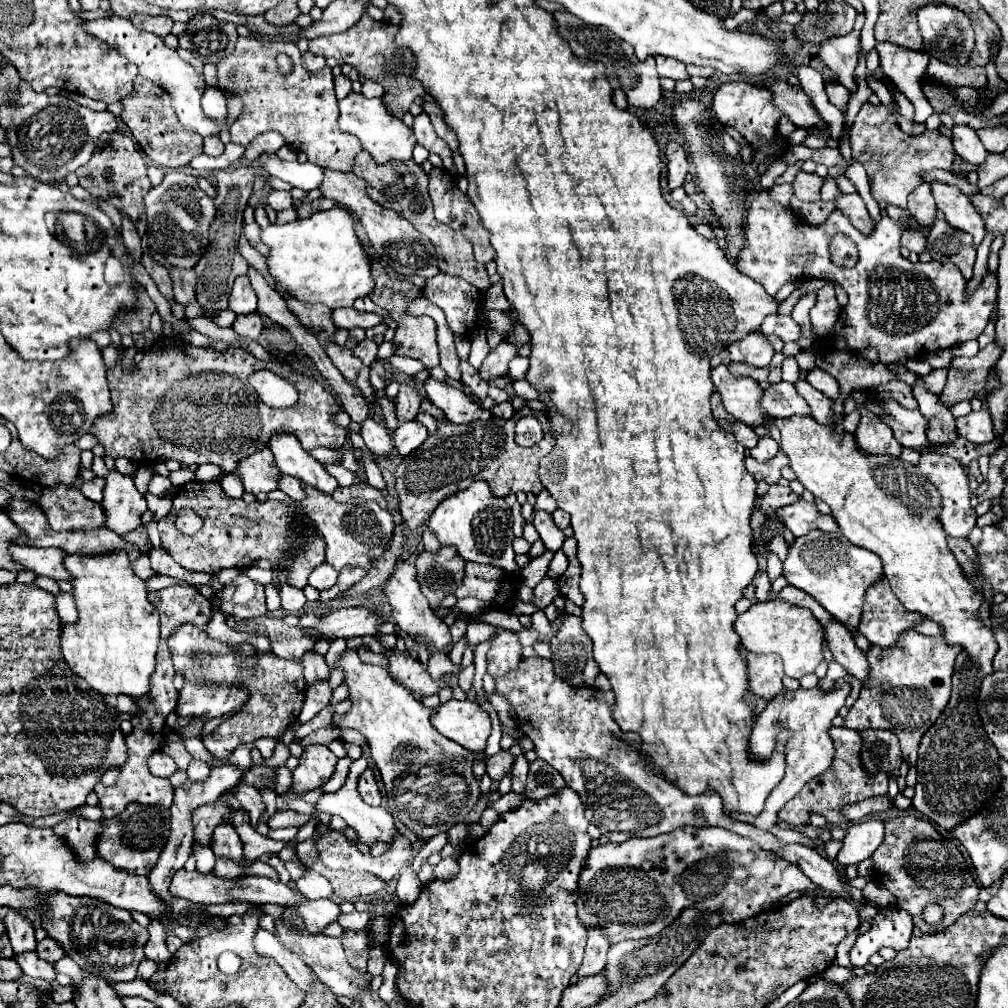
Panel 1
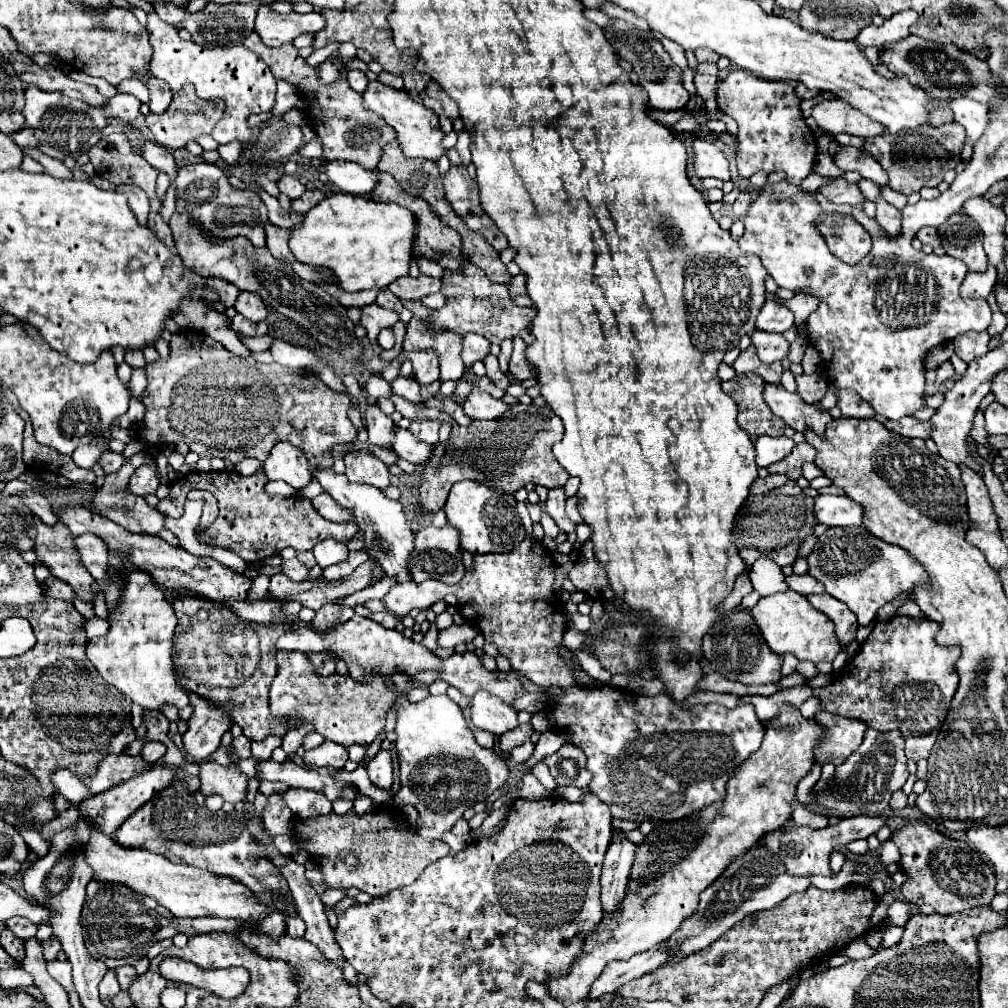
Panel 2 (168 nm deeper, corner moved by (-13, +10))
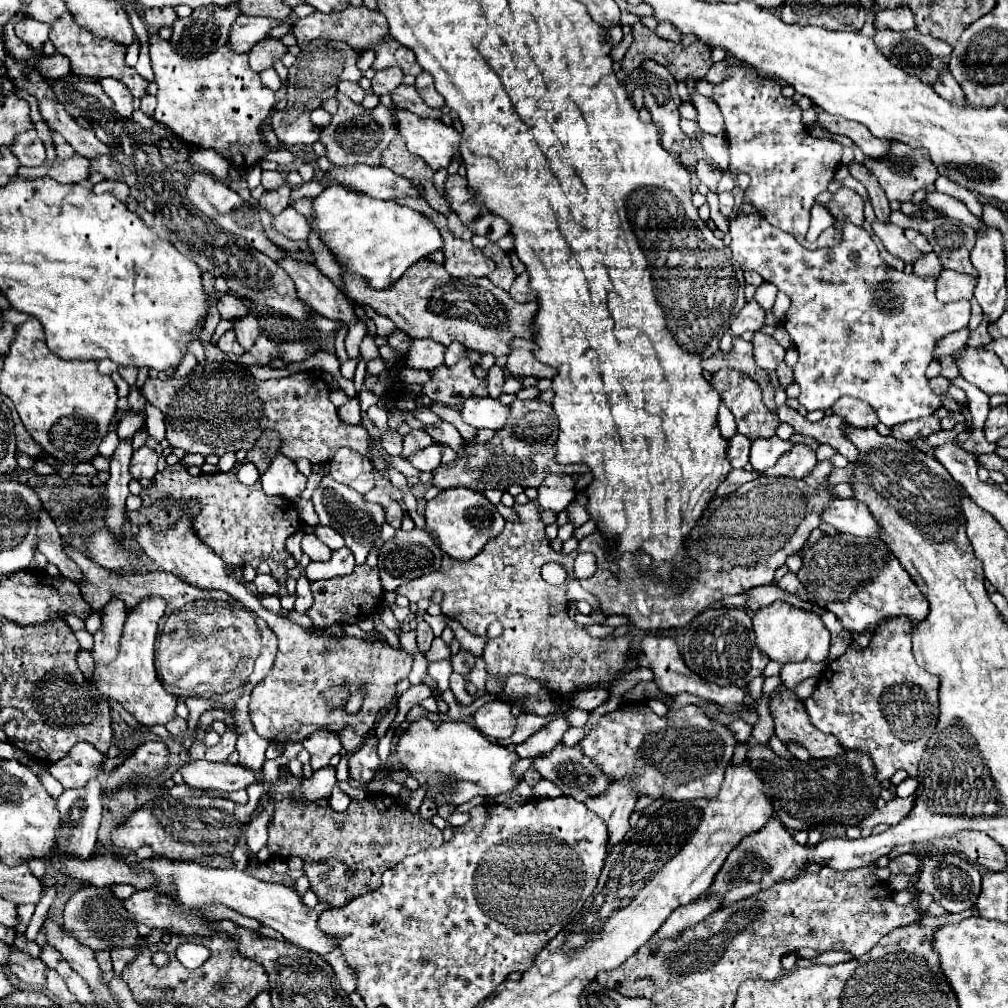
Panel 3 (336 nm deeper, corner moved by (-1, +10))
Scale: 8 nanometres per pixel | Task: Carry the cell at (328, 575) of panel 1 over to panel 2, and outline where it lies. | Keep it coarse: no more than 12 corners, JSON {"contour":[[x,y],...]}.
{"contour":[[326,540],[314,546],[318,566],[346,560],[342,542]]}

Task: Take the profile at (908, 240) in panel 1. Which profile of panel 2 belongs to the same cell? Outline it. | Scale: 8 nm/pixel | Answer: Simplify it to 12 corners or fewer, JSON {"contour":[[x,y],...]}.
{"contour":[[936,228],[918,230],[916,238],[922,244],[940,246]]}

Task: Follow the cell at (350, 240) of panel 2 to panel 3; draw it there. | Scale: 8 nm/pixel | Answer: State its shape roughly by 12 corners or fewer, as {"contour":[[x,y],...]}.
{"contour":[[324,188],[308,224],[376,290],[444,246],[420,212]]}

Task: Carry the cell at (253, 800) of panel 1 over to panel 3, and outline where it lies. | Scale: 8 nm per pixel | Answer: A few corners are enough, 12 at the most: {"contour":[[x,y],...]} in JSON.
{"contour":[[326,766],[290,794],[294,804],[328,798],[336,768]]}

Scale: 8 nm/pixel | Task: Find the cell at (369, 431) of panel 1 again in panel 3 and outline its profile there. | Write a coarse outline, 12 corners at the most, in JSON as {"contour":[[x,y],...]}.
{"contour":[[432,444],[410,454],[410,464],[432,472],[440,462],[440,446]]}

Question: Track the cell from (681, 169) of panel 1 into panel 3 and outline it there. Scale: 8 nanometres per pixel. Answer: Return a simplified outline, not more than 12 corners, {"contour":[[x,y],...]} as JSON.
{"contour":[[698,160],[696,174],[708,190],[716,192],[722,170]]}

